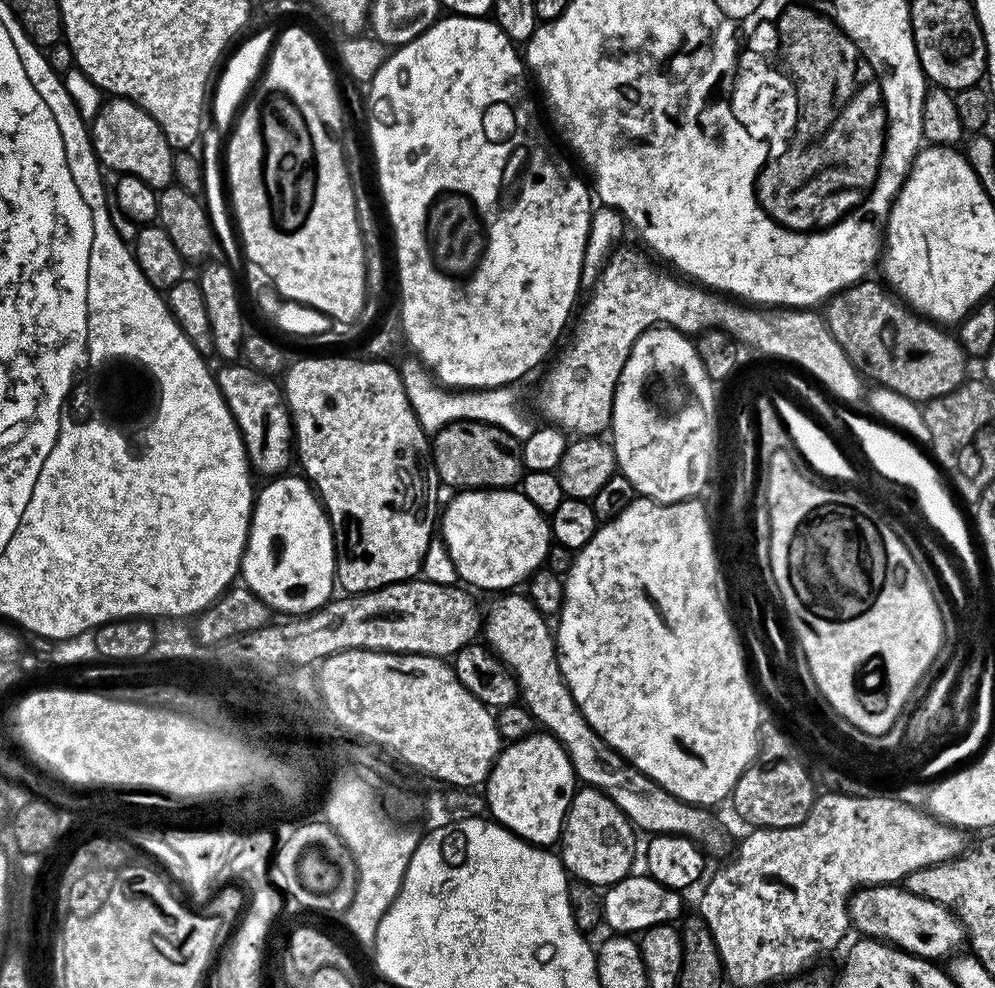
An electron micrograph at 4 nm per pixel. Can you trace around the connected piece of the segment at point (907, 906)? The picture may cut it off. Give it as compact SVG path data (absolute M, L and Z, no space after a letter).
M899 883L873 884L859 888L854 892L848 904L848 919L851 927L860 931L859 935L864 938L882 940L891 944L893 948L901 948L904 952L911 952L914 956L922 956L925 959L940 962L953 955L966 938L966 929L959 919L954 915L953 909L945 908L936 900L925 896L919 896L908 891L907 887Z

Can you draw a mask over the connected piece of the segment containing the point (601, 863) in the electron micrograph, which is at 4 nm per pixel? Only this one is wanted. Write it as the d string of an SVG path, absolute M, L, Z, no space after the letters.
M580 786L572 794L572 801L568 807L568 813L564 819L564 831L560 833L558 841L558 855L561 864L575 879L584 880L593 884L597 890L604 890L609 885L618 883L633 871L632 863L638 860L638 844L636 848L636 836L632 824L628 821L628 815L618 805L595 786Z

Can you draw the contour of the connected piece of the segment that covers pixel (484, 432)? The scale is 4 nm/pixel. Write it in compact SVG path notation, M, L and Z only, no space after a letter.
M455 420L452 424L447 424L446 427L440 428L434 435L431 437L432 440L432 464L436 467L436 472L445 480L448 484L454 484L454 488L458 490L471 490L473 488L486 488L489 490L508 490L513 486L511 484L519 485L521 483L522 477L526 471L523 460L521 459L521 453L515 448L507 448L504 445L504 439L506 439L506 433L503 428L495 424L483 424L477 420Z

